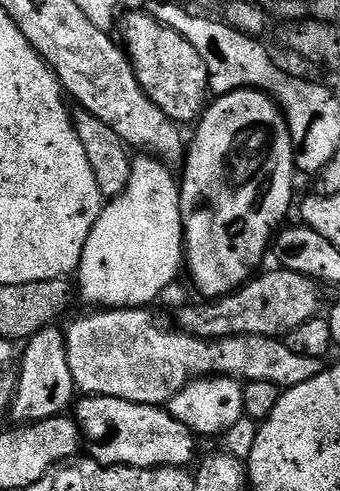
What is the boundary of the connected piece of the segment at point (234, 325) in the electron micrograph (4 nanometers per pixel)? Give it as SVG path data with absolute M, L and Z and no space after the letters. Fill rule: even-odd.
M279 267L263 273L253 276L225 297L204 299L199 302L200 306L188 305L185 309L178 310L175 328L182 333L189 333L191 337L201 337L208 341L246 335L283 339L290 331L294 331L294 327L302 327L302 323L321 312L321 286L311 277Z

